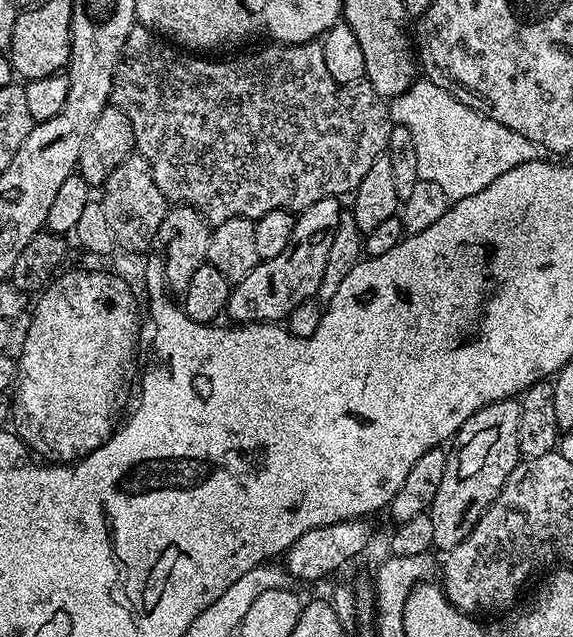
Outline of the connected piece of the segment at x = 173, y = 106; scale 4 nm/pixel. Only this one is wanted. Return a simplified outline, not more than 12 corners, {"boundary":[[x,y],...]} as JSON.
{"boundary":[[137,24],[111,105],[205,222],[351,195],[389,103],[322,41],[229,62]]}

